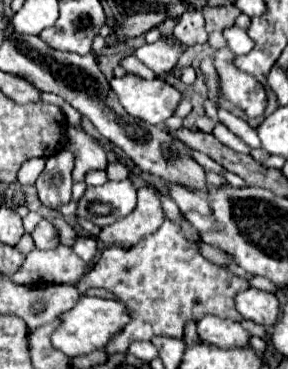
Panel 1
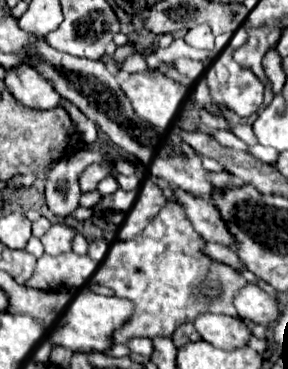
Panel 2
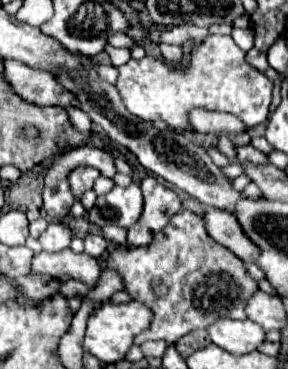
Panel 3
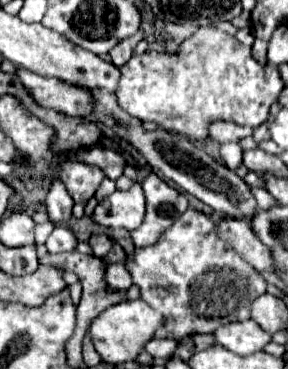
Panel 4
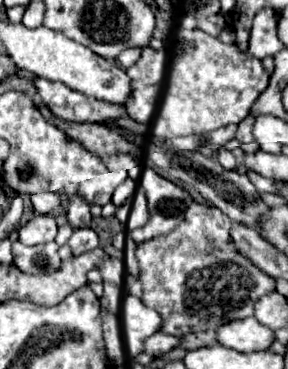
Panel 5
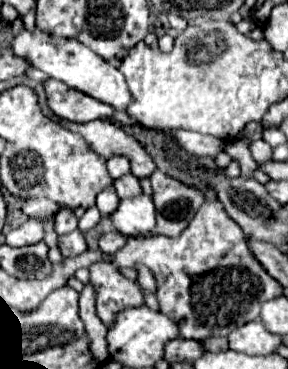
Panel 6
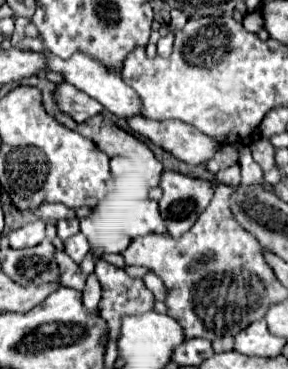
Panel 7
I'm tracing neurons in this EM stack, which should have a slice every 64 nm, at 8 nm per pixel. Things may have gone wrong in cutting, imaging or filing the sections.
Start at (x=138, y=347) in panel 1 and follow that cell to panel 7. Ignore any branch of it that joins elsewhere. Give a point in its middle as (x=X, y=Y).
(x=192, y=352)

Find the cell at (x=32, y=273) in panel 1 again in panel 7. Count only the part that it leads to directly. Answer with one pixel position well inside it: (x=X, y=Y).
(x=121, y=295)

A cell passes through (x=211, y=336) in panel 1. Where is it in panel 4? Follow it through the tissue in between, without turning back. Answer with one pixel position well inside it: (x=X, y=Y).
(x=247, y=338)

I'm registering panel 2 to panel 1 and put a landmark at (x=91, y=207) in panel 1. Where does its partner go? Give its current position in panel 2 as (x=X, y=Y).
(x=99, y=212)

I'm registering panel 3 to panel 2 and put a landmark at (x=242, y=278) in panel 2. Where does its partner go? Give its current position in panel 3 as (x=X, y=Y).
(x=249, y=282)

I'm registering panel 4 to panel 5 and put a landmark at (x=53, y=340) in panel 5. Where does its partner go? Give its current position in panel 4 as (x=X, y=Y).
(x=35, y=341)

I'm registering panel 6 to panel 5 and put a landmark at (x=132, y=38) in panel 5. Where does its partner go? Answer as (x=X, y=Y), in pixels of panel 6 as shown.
(x=125, y=35)

